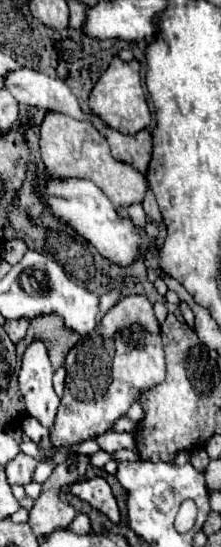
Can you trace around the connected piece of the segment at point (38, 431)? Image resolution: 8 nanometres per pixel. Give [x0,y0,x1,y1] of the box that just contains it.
[21,417,49,443]

